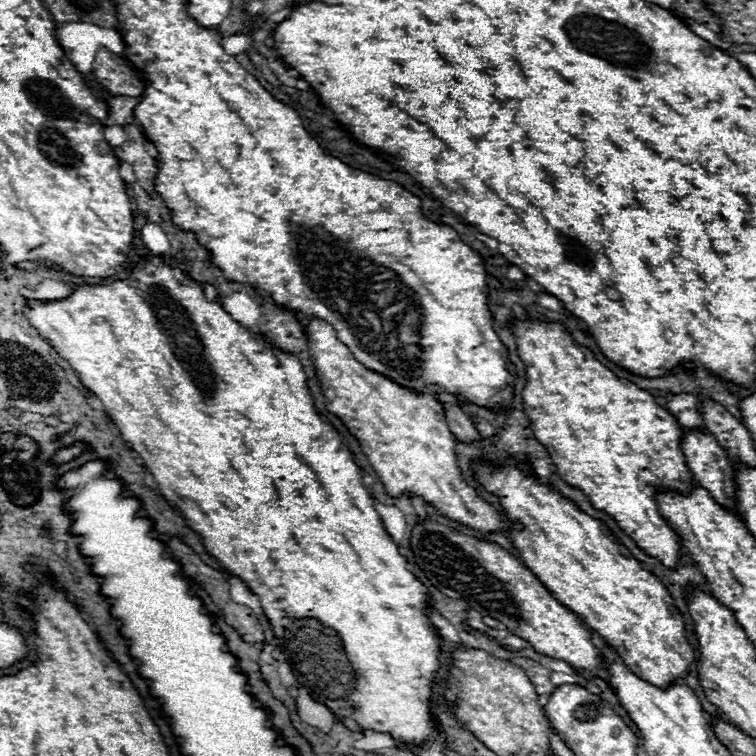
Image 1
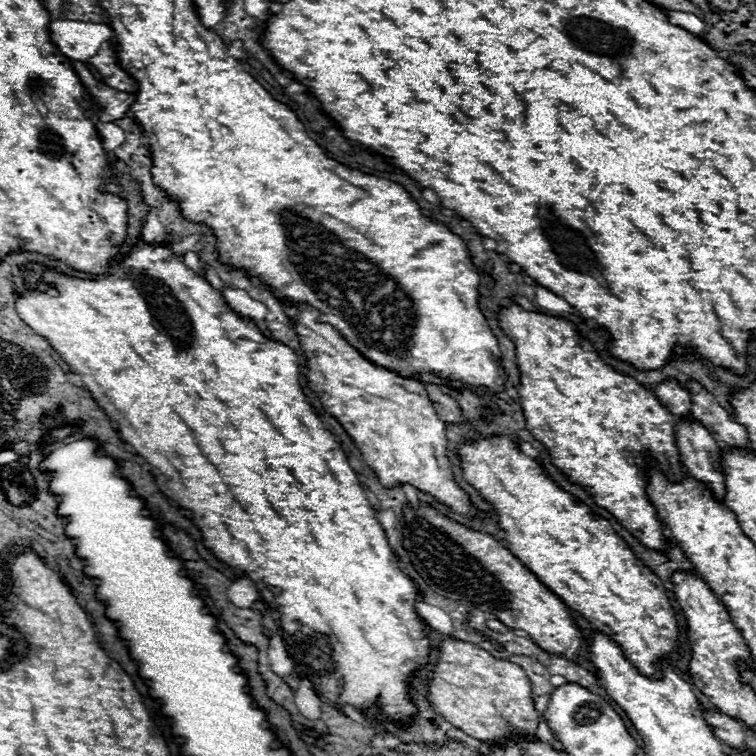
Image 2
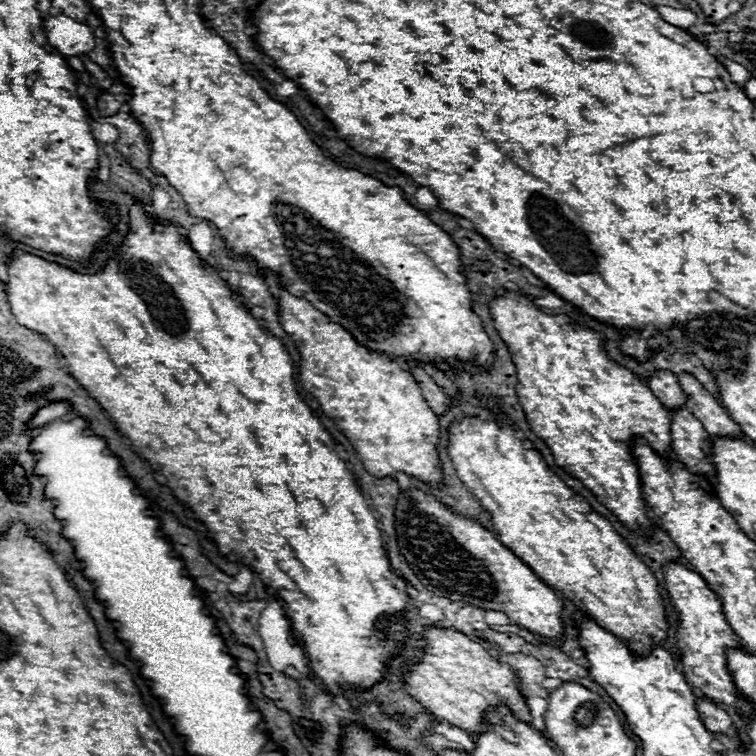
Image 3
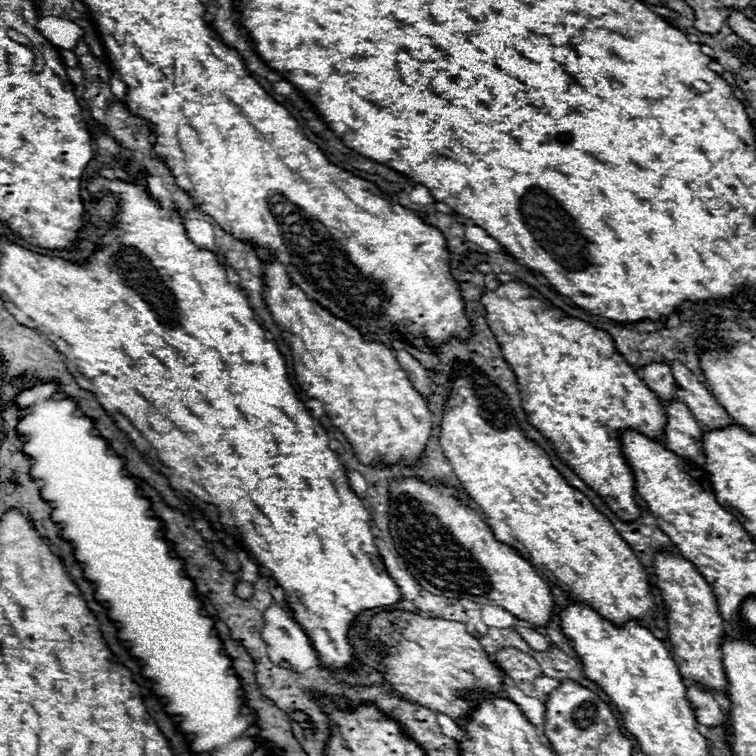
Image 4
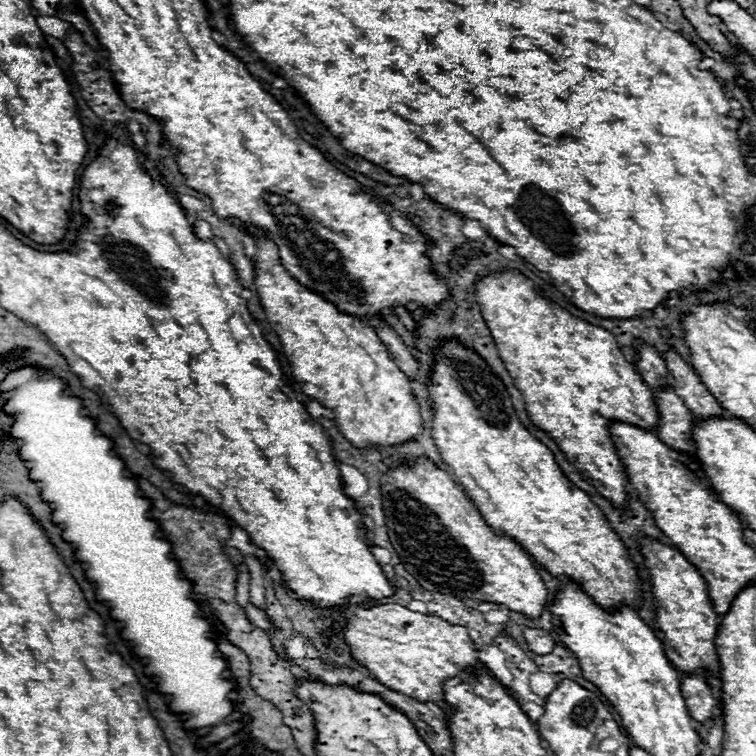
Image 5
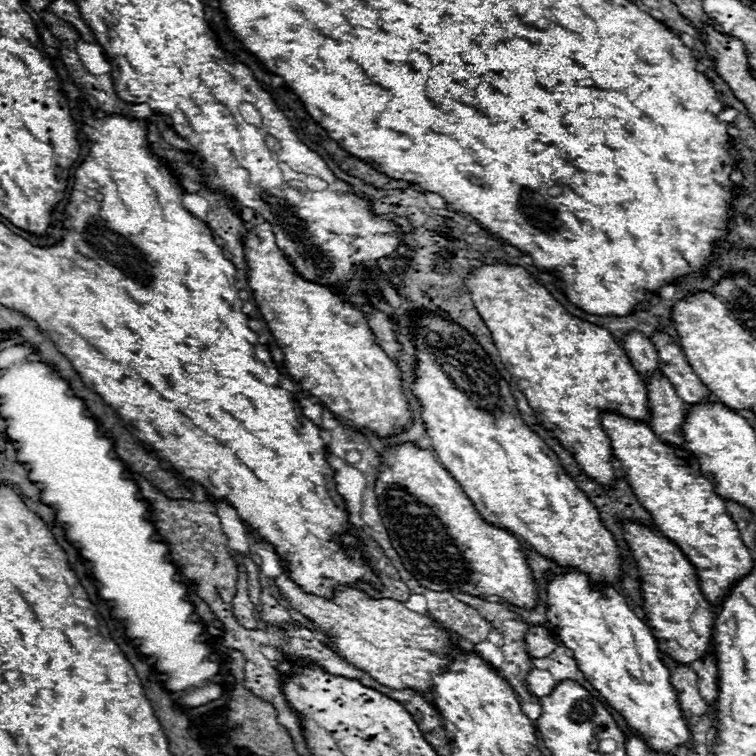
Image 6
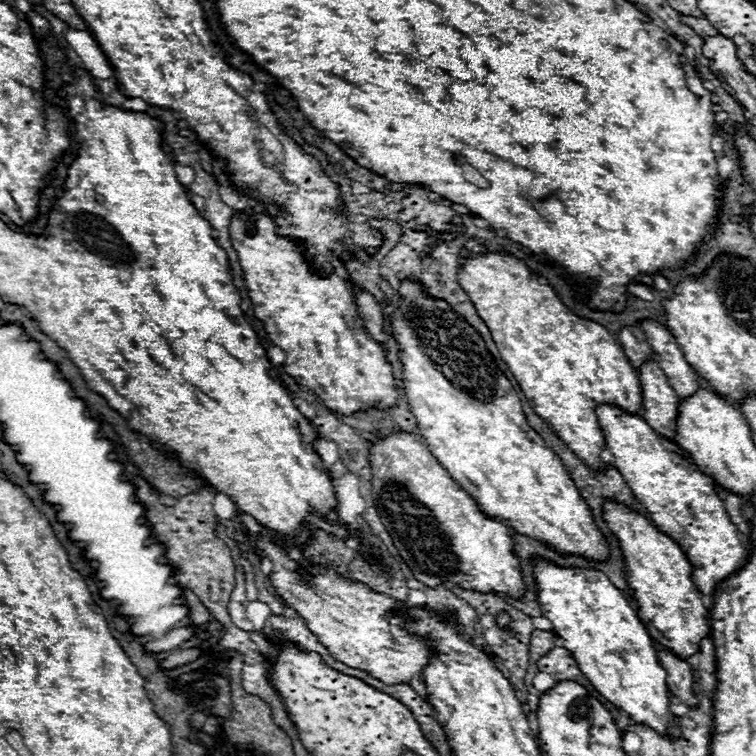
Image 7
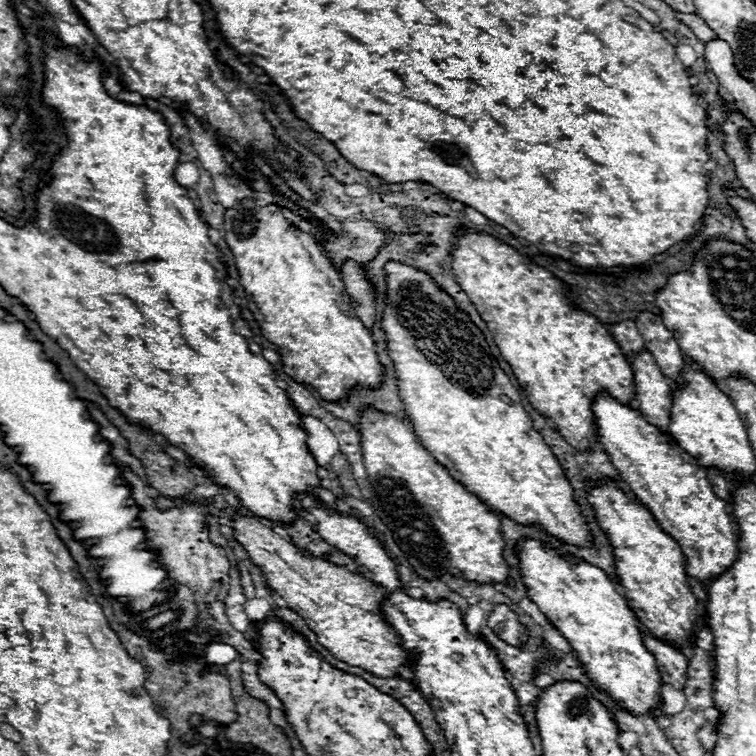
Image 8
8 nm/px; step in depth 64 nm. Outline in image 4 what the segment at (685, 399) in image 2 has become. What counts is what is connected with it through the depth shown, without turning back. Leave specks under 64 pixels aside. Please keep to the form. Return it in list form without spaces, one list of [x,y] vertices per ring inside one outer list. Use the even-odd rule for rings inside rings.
[[[652,362],[648,366],[642,366],[638,370],[638,374],[642,376],[642,380],[664,400],[676,398],[676,384],[674,384],[674,376],[670,372],[668,364],[660,364],[660,362]]]

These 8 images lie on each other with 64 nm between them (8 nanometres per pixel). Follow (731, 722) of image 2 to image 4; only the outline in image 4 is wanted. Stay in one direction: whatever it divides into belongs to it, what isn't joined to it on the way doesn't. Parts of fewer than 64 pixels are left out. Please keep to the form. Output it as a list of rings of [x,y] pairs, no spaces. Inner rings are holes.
[[[690,684],[690,702],[694,702],[694,714],[698,714],[700,724],[722,726],[726,722],[724,712],[714,700],[714,696],[700,684]]]

